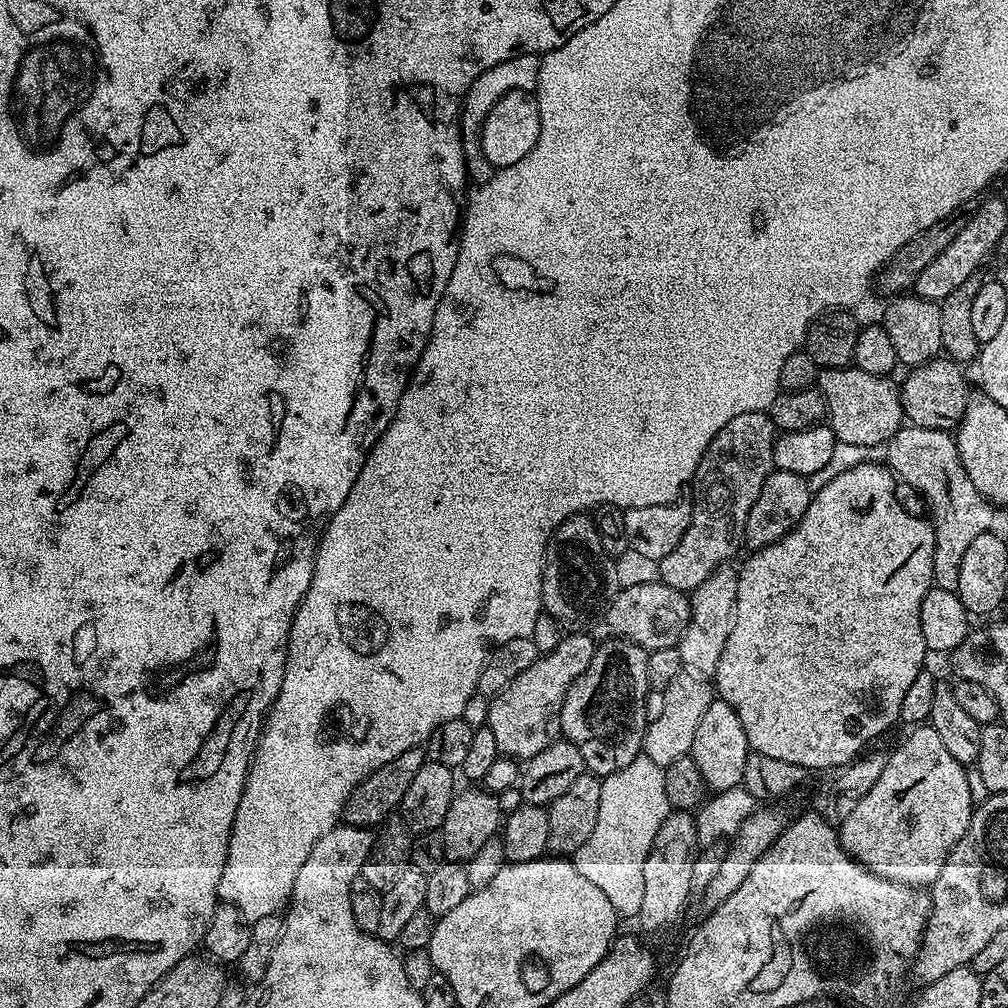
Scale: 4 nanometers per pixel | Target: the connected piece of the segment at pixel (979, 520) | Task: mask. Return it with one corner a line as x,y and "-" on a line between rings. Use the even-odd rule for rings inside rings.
902,426
887,442
886,464
903,483
905,480
910,487
917,488
932,503
930,523
936,530
932,578
935,587
956,592
962,558
978,534
993,531
997,509
974,490
974,482
970,482
970,474
966,474
962,466
952,432

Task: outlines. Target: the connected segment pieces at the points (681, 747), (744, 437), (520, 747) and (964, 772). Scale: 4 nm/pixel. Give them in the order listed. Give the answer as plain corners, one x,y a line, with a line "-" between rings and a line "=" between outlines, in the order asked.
685,670
662,691
666,703
662,715
655,722
648,722
648,729
644,735
643,755
648,756
650,762
654,762
658,767
666,769
674,762
678,762
678,758
691,753
698,722
702,722
702,714
706,714
706,706
710,706
714,698
714,688
705,677
=
768,412
738,414
738,418
730,418
730,422
714,434
690,481
690,526
686,526
682,542
659,561
659,583
691,594
742,548
750,506
758,502
766,478
774,471
772,459
777,435
778,429
=
576,630
565,635
554,650
541,655
534,666
522,670
506,690
489,699
486,727
494,734
501,757
527,762
561,735
560,715
566,694
586,666
590,666
590,658
594,658
596,653
597,641
588,634
587,631
=
916,726
909,732
912,733
893,752
889,751
887,753
886,770
882,770
882,775
878,777
878,782
874,782
870,794
866,794
866,798
862,798
862,802
858,802
858,806
854,806
854,810
850,810
850,814
845,820
839,821
838,831
840,833
840,845
862,867
869,868
871,872
878,874
884,880
893,880
899,884
908,884
912,888
919,889
921,886
930,886
936,881
942,866
946,862
946,858
952,853
954,846
962,838
962,834
966,834
974,811
974,800
972,804
972,784
968,781
969,769
965,765
960,764
958,758
951,756
950,750
946,750
942,738
938,738
938,730
934,730
930,726

